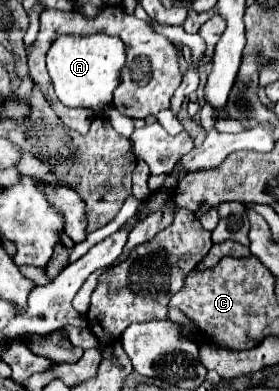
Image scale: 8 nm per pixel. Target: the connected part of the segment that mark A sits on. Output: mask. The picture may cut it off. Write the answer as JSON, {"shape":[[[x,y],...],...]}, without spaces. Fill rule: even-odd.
{"shape":[[[108,34],[60,36],[48,50],[46,62],[56,96],[62,104],[74,108],[104,110],[108,104],[112,104],[112,94],[118,86],[120,68],[126,62],[126,48],[120,38]]]}

